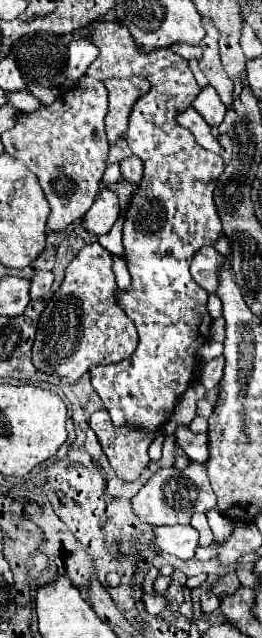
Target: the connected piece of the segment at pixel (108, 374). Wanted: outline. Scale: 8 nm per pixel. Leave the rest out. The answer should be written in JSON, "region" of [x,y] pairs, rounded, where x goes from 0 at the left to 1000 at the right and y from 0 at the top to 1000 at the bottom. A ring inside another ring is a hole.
{"region":[[[370,34],[347,47],[347,63],[378,72],[378,91],[332,110],[340,119],[385,127],[416,122],[466,122],[534,118],[576,129],[576,141],[523,157],[508,176],[492,182],[485,201],[485,226],[515,245],[531,245],[553,257],[546,282],[508,304],[477,357],[469,357],[469,389],[477,389],[477,411],[500,429],[492,455],[447,455],[439,467],[477,492],[515,505],[531,514],[531,542],[500,558],[500,571],[454,567],[424,574],[370,574],[347,577],[347,602],[370,611],[401,643],[424,649],[439,668],[500,668],[523,677],[584,680],[599,677],[660,649],[683,624],[744,596],[752,577],[752,549],[798,536],[798,511],[813,505],[790,486],[790,455],[752,448],[729,436],[721,417],[729,404],[775,386],[813,386],[844,370],[844,342],[821,329],[813,298],[828,292],[836,273],[859,266],[859,254],[836,241],[790,238],[744,223],[744,213],[676,194],[676,179],[721,169],[729,154],[760,147],[760,135],[714,103],[714,94],[660,85],[645,75],[546,82],[531,85],[531,72],[500,60],[492,47],[447,34]]]}

